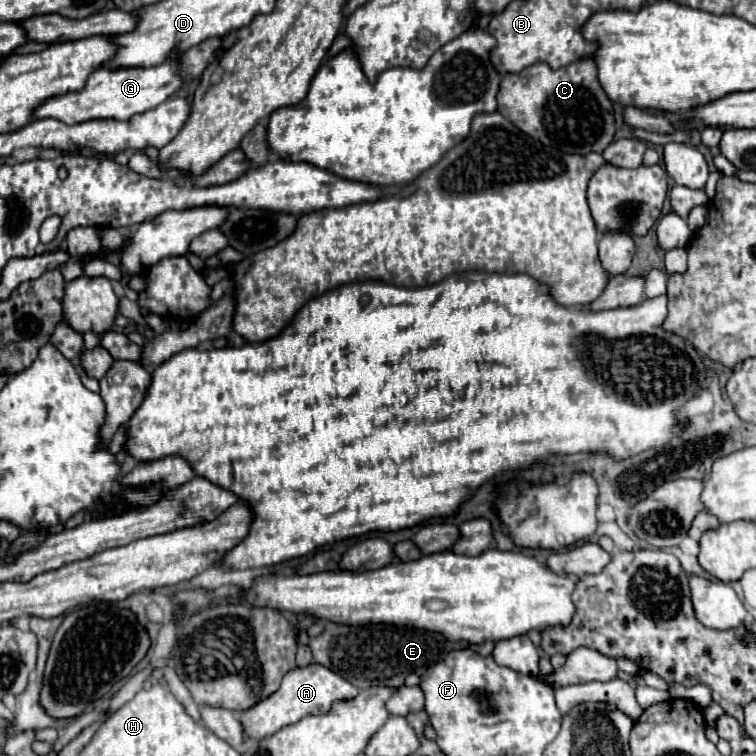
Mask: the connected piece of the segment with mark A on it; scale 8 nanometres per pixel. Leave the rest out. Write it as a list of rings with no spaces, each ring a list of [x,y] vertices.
[[[308,664],[304,668],[294,668],[282,678],[282,684],[274,694],[256,702],[254,706],[246,708],[244,712],[240,712],[244,736],[250,740],[262,740],[262,738],[278,732],[280,728],[284,728],[288,724],[300,722],[306,716],[330,712],[334,702],[354,700],[356,696],[358,696],[358,688],[354,688],[348,680],[344,680],[342,676],[334,674],[332,670],[328,670],[320,664]]]

